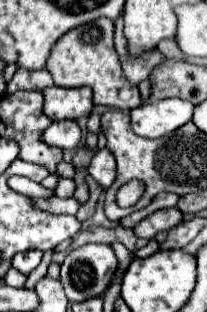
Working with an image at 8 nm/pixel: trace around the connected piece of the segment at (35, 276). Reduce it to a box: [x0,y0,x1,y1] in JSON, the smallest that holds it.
[23,250,53,290]

